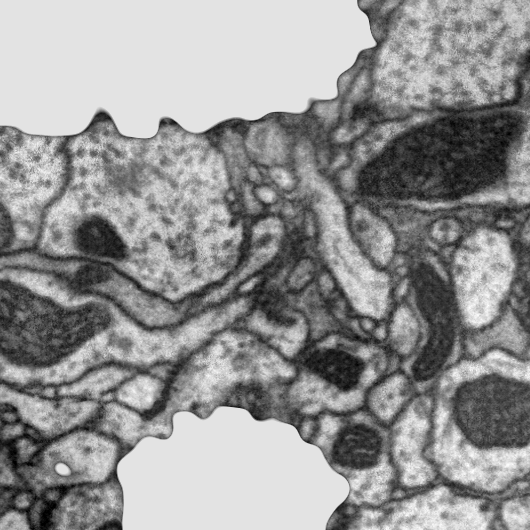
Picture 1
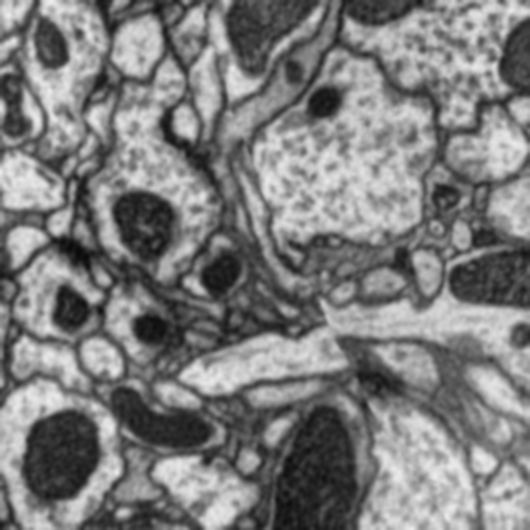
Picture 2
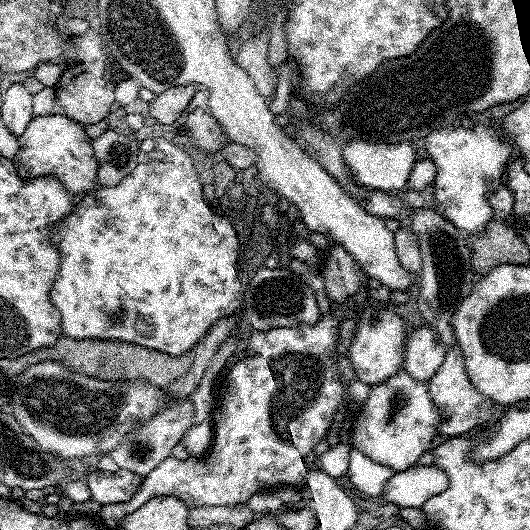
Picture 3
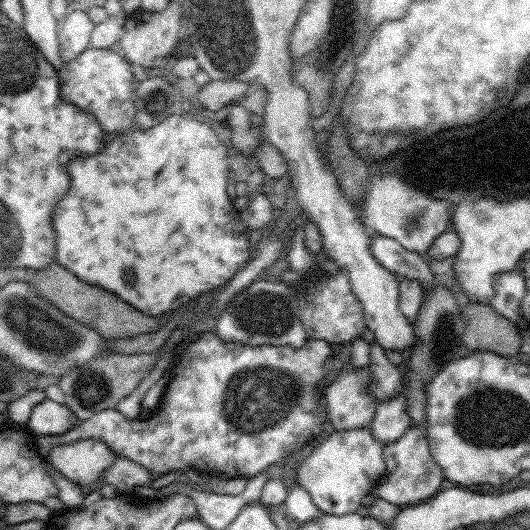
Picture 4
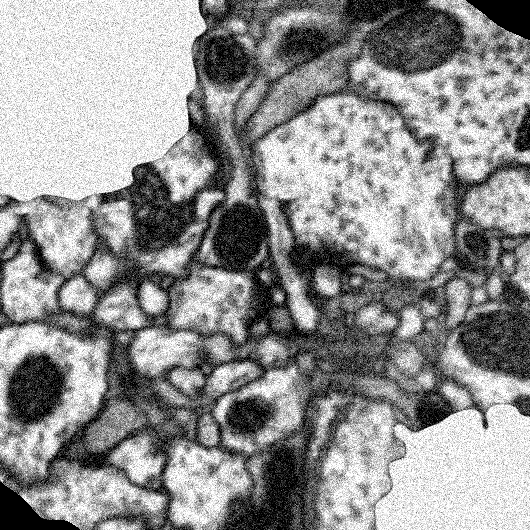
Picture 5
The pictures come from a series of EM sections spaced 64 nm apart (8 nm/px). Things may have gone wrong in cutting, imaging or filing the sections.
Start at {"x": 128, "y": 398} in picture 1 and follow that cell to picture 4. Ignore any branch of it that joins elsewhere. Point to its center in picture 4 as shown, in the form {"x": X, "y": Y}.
{"x": 151, "y": 401}

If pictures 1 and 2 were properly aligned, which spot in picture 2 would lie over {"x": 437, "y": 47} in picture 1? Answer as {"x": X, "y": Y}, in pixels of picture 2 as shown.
{"x": 428, "y": 508}

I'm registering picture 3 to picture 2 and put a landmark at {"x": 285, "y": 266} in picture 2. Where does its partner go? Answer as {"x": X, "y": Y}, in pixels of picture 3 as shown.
{"x": 241, "y": 249}

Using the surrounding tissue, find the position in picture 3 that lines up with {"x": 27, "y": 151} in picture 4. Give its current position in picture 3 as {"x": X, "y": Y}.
{"x": 10, "y": 241}

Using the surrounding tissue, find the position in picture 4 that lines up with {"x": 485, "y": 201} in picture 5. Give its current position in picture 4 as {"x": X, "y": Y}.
{"x": 113, "y": 114}

